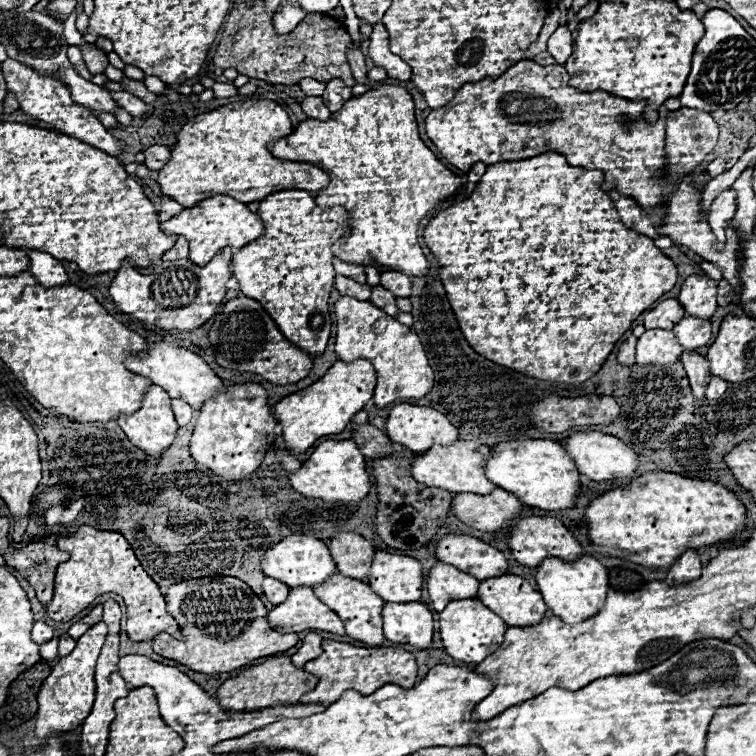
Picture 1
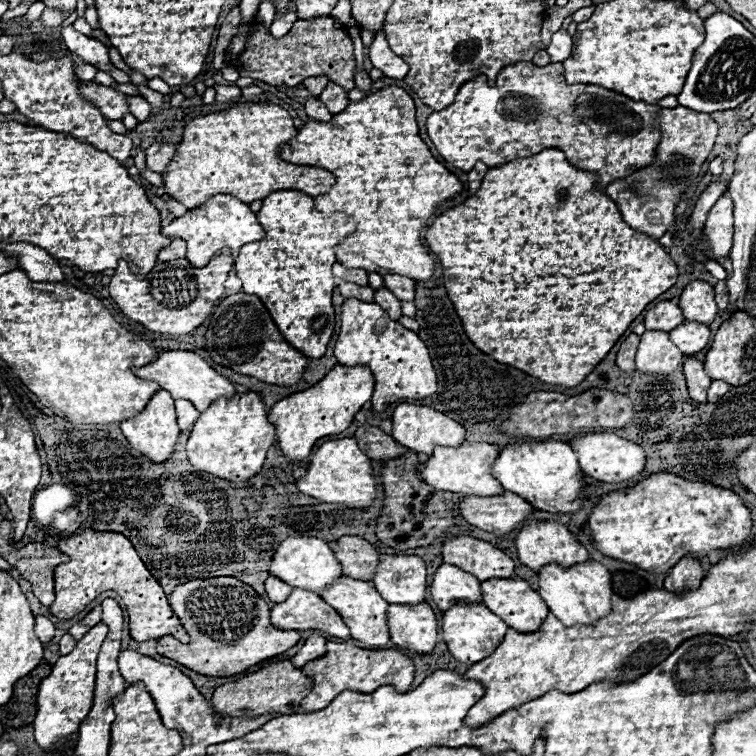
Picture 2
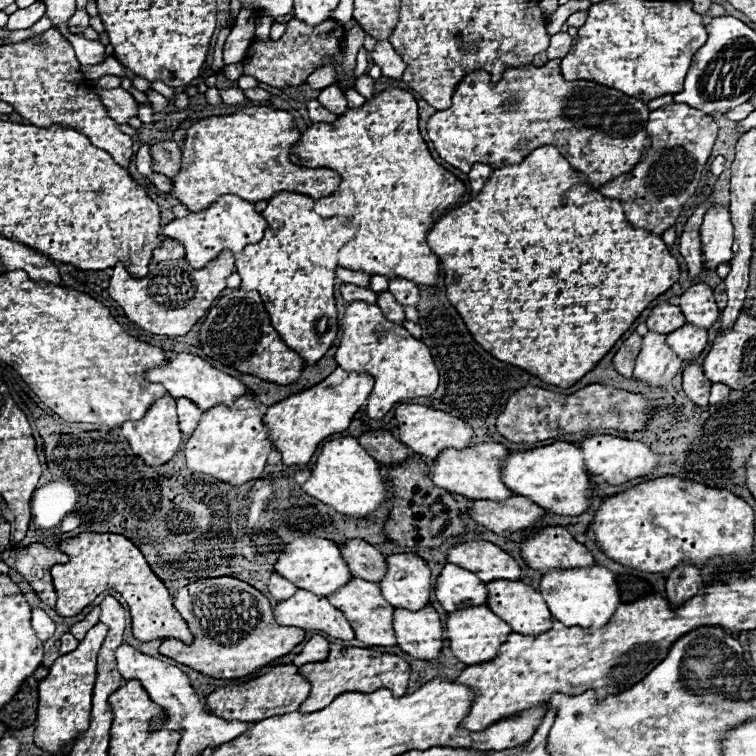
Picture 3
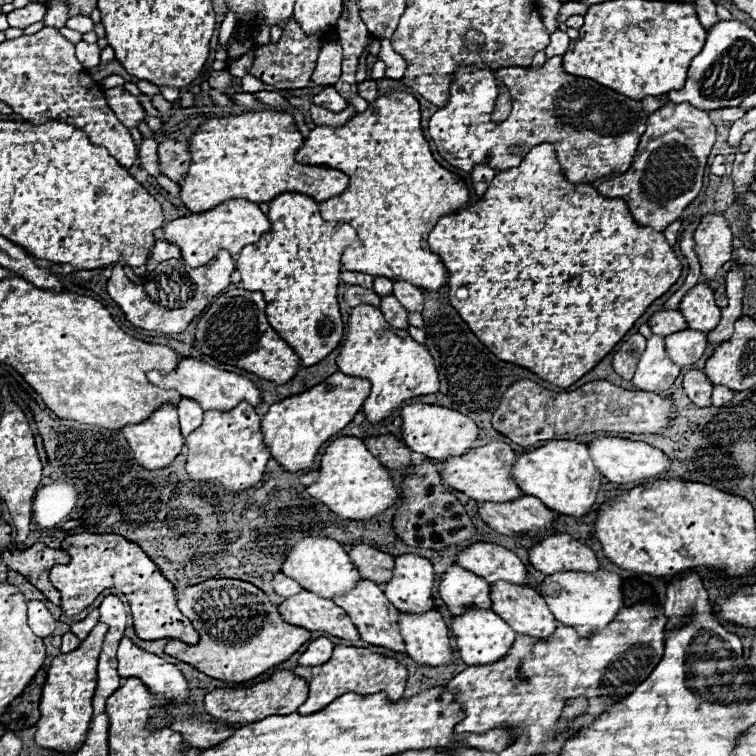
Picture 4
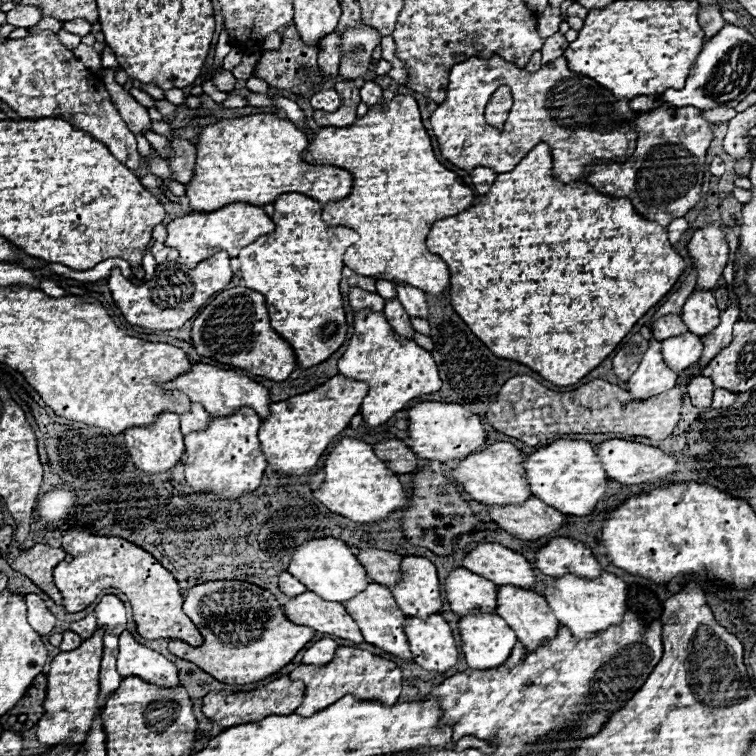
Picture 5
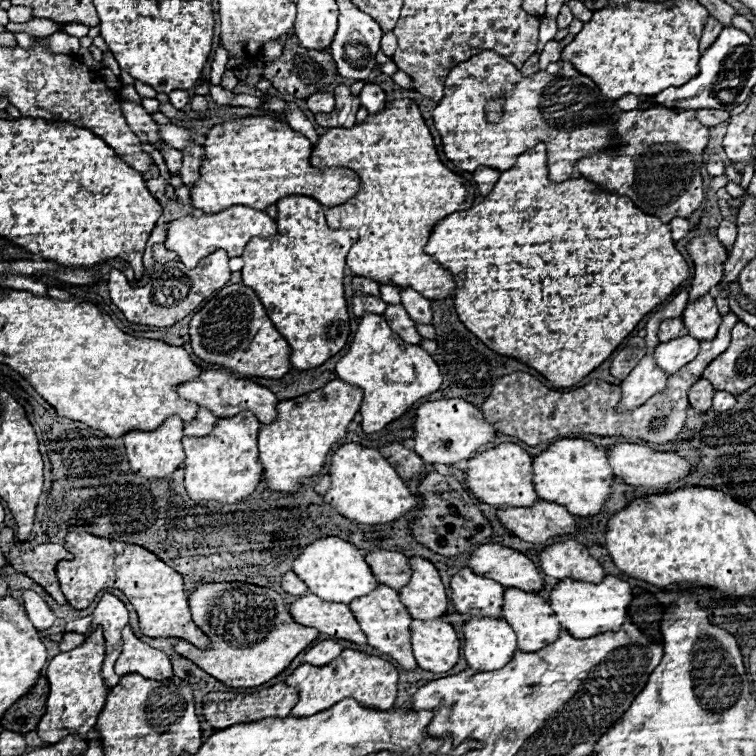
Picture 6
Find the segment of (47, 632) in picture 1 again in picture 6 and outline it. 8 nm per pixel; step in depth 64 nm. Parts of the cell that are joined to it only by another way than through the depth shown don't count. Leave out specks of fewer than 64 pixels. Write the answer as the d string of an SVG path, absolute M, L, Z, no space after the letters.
M32 590L24 592L22 600L24 600L24 608L28 612L28 618L32 620L36 630L40 630L40 632L48 630L54 624L54 620L56 620L54 612L46 606L46 602L36 592L32 592Z

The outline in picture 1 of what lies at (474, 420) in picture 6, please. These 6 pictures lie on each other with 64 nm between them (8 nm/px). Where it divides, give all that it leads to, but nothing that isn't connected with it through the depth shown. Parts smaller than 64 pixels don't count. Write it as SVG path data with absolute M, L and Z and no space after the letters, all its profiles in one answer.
M396 404L386 418L386 436L390 436L394 444L402 444L420 454L434 444L448 446L458 440L458 428L434 408Z

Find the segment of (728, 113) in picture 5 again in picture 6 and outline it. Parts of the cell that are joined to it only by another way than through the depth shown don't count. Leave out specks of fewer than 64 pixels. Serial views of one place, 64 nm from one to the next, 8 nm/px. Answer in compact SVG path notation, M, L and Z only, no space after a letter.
M696 110L696 116L702 124L706 126L716 126L724 120L730 118L730 112L728 110Z

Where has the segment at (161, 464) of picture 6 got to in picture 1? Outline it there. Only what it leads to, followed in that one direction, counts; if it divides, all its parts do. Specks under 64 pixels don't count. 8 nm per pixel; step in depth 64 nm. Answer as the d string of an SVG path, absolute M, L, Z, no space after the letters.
M150 384L144 392L140 410L134 414L120 414L118 424L128 440L150 456L160 456L172 444L178 430L170 408L170 396L156 384Z

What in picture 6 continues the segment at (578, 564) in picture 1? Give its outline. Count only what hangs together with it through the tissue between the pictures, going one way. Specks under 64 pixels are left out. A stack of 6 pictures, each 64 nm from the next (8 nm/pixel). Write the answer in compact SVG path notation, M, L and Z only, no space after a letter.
M604 576L602 584L582 584L578 580L560 580L548 594L548 602L558 616L562 628L566 628L574 638L590 638L608 630L618 630L626 618L628 604L632 600L632 590L628 582L616 576Z

